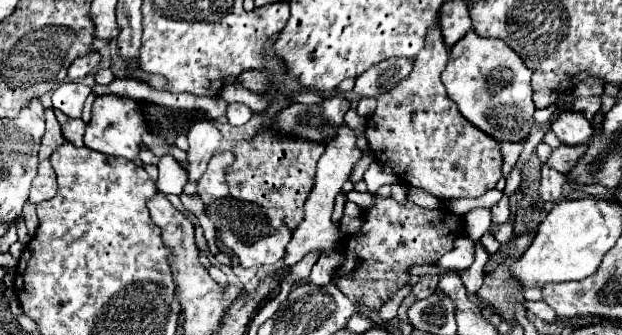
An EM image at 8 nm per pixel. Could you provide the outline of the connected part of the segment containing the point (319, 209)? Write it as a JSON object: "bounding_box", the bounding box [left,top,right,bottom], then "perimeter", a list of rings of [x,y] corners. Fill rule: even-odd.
{"bounding_box":[285,123,361,267],"perimeter":[[[343,123],[337,131],[337,135],[327,143],[325,153],[319,157],[317,161],[317,175],[315,175],[315,187],[307,197],[305,203],[305,221],[293,231],[293,237],[289,241],[287,253],[285,253],[285,265],[293,267],[295,263],[299,263],[309,251],[313,249],[323,249],[325,253],[335,249],[337,239],[341,235],[341,231],[331,223],[331,213],[333,213],[333,203],[337,193],[341,191],[343,183],[349,179],[355,163],[361,159],[361,151],[357,147],[357,137],[353,133],[353,129],[347,127],[347,123]]]}

